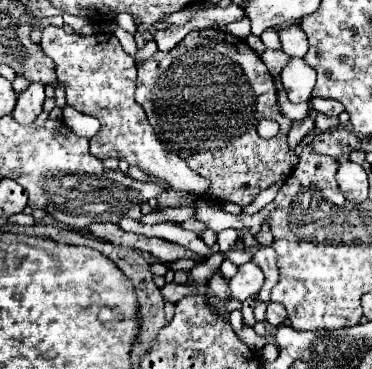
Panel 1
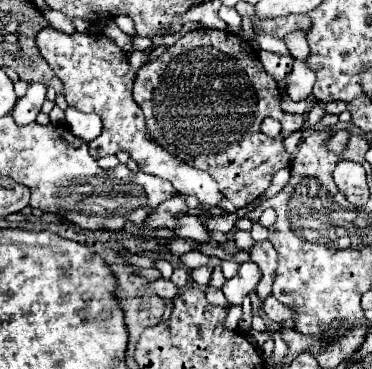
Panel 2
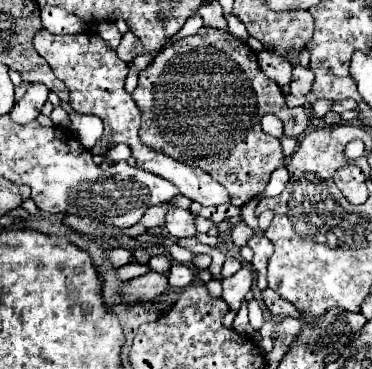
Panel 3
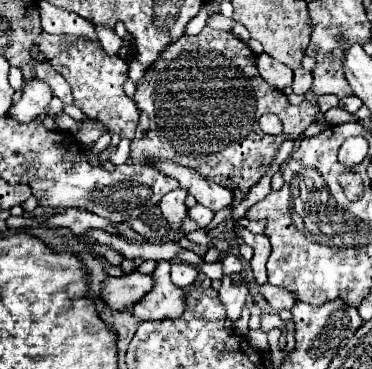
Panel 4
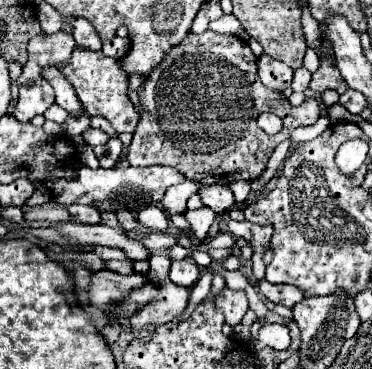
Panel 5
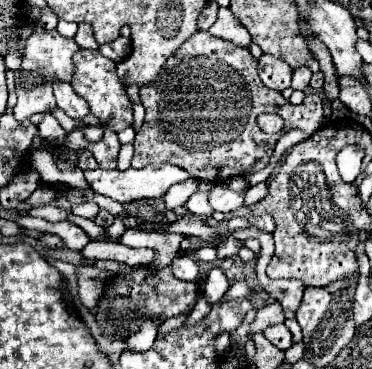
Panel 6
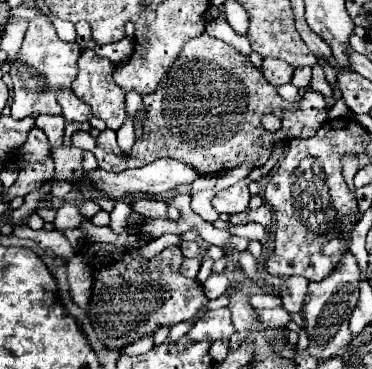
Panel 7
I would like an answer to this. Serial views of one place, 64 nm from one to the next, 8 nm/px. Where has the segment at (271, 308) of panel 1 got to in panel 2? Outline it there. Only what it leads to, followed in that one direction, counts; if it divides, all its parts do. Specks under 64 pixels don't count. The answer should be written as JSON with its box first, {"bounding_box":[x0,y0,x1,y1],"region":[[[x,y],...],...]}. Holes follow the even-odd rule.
{"bounding_box":[264,296,296,322],"region":[[[268,296],[264,300],[264,312],[266,312],[268,320],[272,320],[272,322],[284,322],[288,318],[296,318],[296,312],[292,312],[292,308],[278,302],[274,296]]]}

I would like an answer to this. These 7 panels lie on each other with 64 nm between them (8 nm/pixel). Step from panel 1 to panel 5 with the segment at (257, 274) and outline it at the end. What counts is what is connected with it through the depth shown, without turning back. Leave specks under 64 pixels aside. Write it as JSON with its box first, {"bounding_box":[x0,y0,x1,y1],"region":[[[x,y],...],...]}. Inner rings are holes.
{"bounding_box":[216,288,248,328],"region":[[[224,288],[224,292],[216,298],[216,302],[218,302],[220,312],[224,312],[226,324],[232,328],[236,324],[240,324],[242,316],[248,312],[248,300],[246,300],[244,292],[232,292],[232,290]]]}

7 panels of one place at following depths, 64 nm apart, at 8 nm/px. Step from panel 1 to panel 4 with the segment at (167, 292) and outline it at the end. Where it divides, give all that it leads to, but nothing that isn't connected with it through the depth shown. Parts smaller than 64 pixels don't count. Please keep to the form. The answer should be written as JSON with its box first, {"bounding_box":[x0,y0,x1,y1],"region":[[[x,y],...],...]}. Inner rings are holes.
{"bounding_box":[102,272,152,310],"region":[[[132,272],[128,276],[106,276],[102,282],[102,302],[110,310],[126,310],[134,306],[142,296],[146,296],[152,290],[152,276]]]}

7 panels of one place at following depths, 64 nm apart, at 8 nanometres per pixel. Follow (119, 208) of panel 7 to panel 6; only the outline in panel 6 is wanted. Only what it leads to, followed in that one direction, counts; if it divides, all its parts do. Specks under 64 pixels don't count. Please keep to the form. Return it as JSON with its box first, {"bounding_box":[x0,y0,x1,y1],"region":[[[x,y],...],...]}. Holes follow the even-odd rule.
{"bounding_box":[106,210,128,238],"region":[[[124,210],[122,214],[118,214],[118,216],[114,216],[114,224],[106,228],[106,232],[108,232],[110,238],[120,238],[120,236],[124,234],[124,230],[126,230],[126,228],[124,228],[124,218],[126,218],[126,216],[128,216],[126,210]]]}

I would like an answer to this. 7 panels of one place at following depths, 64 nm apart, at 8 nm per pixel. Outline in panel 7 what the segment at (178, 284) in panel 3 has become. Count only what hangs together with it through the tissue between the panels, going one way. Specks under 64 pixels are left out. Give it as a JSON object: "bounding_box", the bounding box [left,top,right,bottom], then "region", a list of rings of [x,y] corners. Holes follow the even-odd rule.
{"bounding_box":[180,258,200,278],"region":[[[184,258],[184,264],[180,266],[180,272],[188,278],[196,278],[198,270],[200,270],[200,258]]]}

